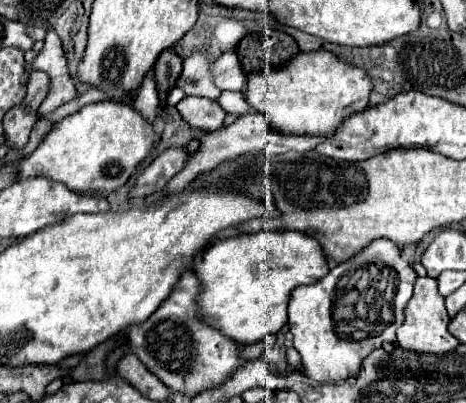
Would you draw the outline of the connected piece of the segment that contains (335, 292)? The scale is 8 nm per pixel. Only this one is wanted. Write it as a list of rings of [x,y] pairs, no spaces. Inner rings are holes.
[[[379,238],[371,242],[363,252],[359,252],[355,258],[341,262],[329,270],[325,278],[321,278],[317,284],[301,286],[291,294],[289,302],[289,330],[293,334],[293,346],[301,356],[303,374],[315,382],[315,384],[341,384],[347,380],[357,378],[361,362],[377,348],[381,348],[385,342],[395,342],[395,332],[403,324],[403,312],[405,306],[413,295],[413,287],[417,280],[415,270],[401,258],[399,246],[395,246],[391,240]],[[369,268],[377,268],[381,274],[391,274],[391,292],[393,292],[393,314],[395,320],[379,334],[375,336],[363,336],[363,330],[355,330],[353,320],[355,316],[355,300],[359,300],[361,292],[355,284],[355,276],[363,276],[369,272]]]

